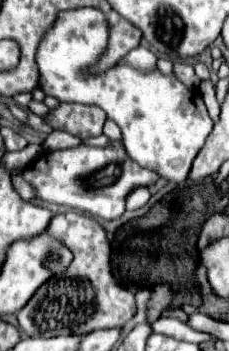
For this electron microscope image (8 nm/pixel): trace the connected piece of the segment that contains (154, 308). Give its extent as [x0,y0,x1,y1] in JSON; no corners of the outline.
[146,285,172,323]

